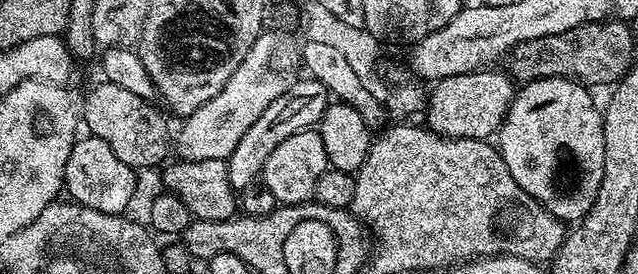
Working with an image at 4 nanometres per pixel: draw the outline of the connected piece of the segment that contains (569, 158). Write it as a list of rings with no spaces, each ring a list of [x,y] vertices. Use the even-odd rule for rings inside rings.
[[[553,77],[552,79],[525,82],[515,92],[514,102],[510,104],[510,109],[506,113],[506,120],[503,121],[501,129],[496,134],[496,148],[502,154],[502,158],[512,175],[512,179],[516,179],[516,183],[520,183],[520,187],[524,187],[524,191],[528,191],[528,195],[532,195],[532,199],[536,199],[557,221],[563,223],[577,223],[582,220],[584,215],[588,215],[588,211],[592,211],[592,203],[596,203],[596,195],[600,195],[600,183],[604,179],[603,110],[600,108],[600,105],[597,105],[590,98],[590,93],[591,90],[587,86],[577,81],[569,81],[566,77]]]

